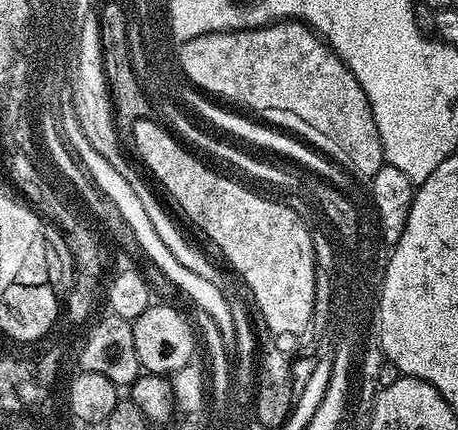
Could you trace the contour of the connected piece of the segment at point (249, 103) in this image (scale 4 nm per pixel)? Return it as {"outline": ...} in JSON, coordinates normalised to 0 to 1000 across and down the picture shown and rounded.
{"outline":[[[603,47],[570,65],[526,65],[511,74],[467,74],[402,93],[389,105],[391,149],[402,172],[426,205],[493,237],[498,244],[524,242],[557,260],[629,260],[646,270],[670,298],[681,298],[697,316],[707,316],[727,342],[786,400],[808,414],[832,395],[841,379],[836,342],[788,191],[771,181],[762,153],[725,112],[714,109],[703,84],[679,72],[672,56],[657,47]]]}

